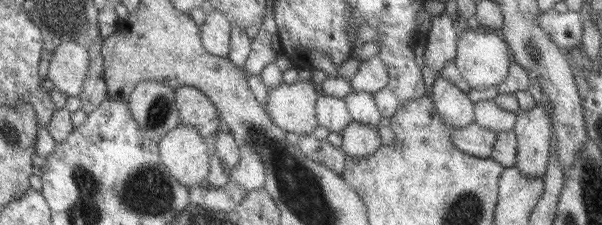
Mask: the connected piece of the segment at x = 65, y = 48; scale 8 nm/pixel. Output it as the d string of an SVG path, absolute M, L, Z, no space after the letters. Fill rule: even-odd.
M64 41L53 53L46 80L53 84L54 89L76 97L84 89L90 67L88 48L78 41Z

